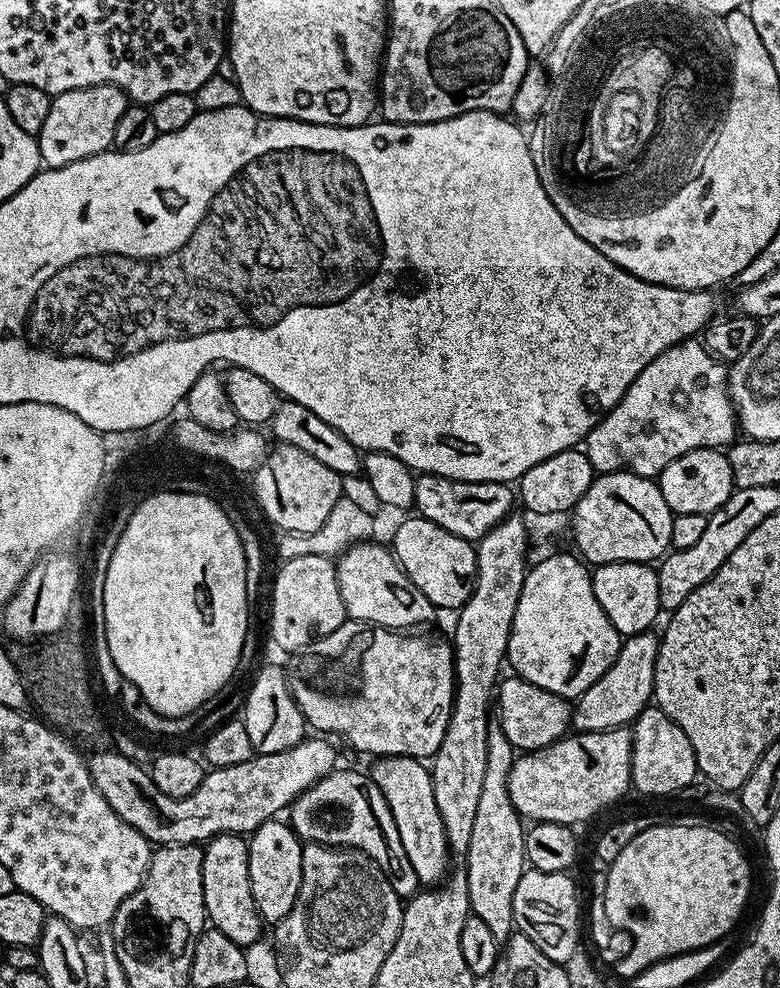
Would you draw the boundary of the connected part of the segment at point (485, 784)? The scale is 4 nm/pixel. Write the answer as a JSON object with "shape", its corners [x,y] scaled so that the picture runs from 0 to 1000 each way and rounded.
{"shape":[[[627,728],[623,743],[623,784],[618,786],[618,804],[613,807],[613,824],[608,824],[608,840],[603,843],[597,867],[600,918],[604,926],[618,929],[618,933],[623,933],[623,938],[633,944],[633,949],[642,953],[650,951],[659,942],[659,901],[674,880],[674,834],[659,812],[654,812],[651,799],[654,779],[662,766],[663,762],[654,747],[649,747],[640,728]]]}

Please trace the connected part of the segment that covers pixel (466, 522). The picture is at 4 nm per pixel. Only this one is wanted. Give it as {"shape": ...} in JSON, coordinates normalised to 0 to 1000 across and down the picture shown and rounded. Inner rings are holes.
{"shape":[[[538,480],[533,482],[532,517],[551,528],[587,540],[587,545],[614,549],[633,532],[642,530],[658,517],[659,498],[650,489],[597,488],[596,486],[571,486],[562,482]]]}

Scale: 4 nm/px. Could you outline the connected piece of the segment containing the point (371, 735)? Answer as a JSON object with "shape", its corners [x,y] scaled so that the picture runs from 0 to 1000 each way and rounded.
{"shape":[[[442,627],[433,638],[418,642],[413,647],[405,648],[400,652],[394,652],[391,656],[378,661],[374,673],[368,673],[367,683],[369,693],[374,699],[374,705],[382,711],[387,719],[391,730],[406,737],[406,742],[432,741],[436,745],[442,745],[454,756],[462,761],[473,761],[477,767],[490,765],[532,765],[535,767],[553,767],[559,764],[562,755],[567,755],[569,744],[574,738],[574,732],[579,726],[579,705],[585,702],[585,677],[582,675],[582,656],[578,651],[563,648],[559,644],[528,644],[533,642],[519,642],[513,638],[488,636],[481,632],[468,632],[464,628]]]}

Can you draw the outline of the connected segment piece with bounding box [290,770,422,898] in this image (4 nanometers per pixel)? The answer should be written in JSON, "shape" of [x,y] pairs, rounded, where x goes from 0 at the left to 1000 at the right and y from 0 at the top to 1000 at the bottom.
{"shape":[[[428,779],[415,785],[403,796],[397,796],[372,816],[372,833],[386,851],[396,854],[417,854],[421,858],[456,858],[469,864],[481,874],[486,874],[491,883],[501,889],[503,896],[514,909],[527,909],[540,902],[541,896],[536,885],[531,885],[531,877],[526,877],[526,868],[521,868],[521,859],[515,856],[515,848],[510,848],[510,836],[505,836],[505,828],[500,824],[500,816],[490,804],[490,800],[478,791],[476,784],[462,781],[436,781]]]}

